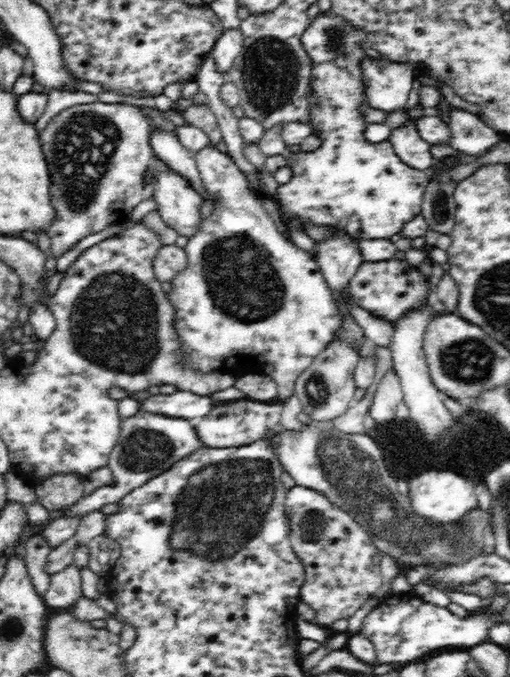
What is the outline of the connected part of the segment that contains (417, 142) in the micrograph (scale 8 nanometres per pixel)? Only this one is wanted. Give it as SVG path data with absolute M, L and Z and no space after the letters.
M424 106L415 109L406 109L404 126L396 125L391 128L389 141L392 143L394 152L412 168L429 171L436 160L430 153L431 144L420 138L415 127L415 120L430 111Z

